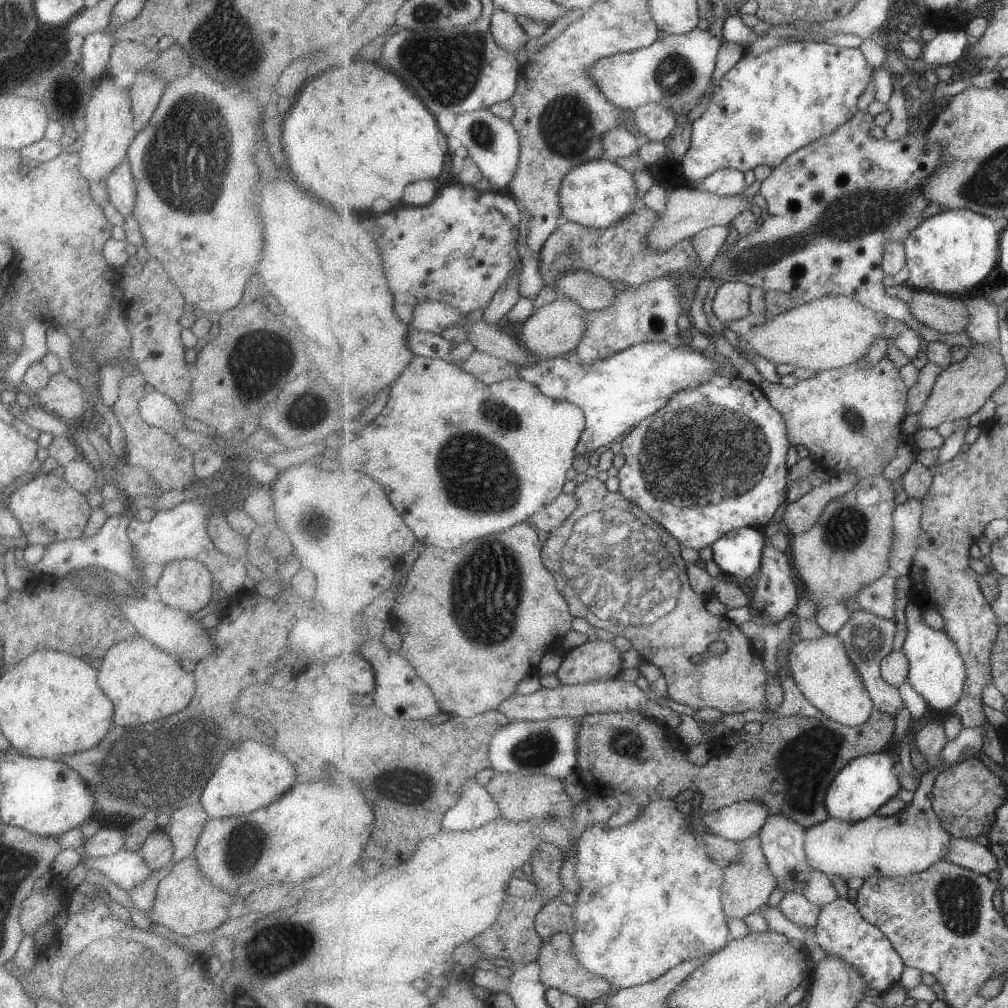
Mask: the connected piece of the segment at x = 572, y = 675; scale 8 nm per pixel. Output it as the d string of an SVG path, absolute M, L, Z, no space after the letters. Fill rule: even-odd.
M585 641L568 651L555 674L561 685L615 680L622 672L621 654L612 642Z

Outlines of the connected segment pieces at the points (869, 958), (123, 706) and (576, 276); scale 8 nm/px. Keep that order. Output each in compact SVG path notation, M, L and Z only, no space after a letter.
M836 898L835 902L822 907L819 924L815 929L819 944L825 948L827 954L835 954L849 962L849 966L857 968L865 984L871 989L879 990L880 995L897 986L902 980L907 967L901 955L895 950L893 943L885 933L867 922L859 907L849 898Z
M141 636L127 638L115 644L115 648L111 646L101 660L97 686L113 702L113 724L115 726L145 724L157 718L171 716L185 708L195 694L195 680L191 673L186 672L183 666L179 666L179 662L171 654L161 652L155 648L155 644L147 642Z
M575 271L563 274L557 280L555 292L575 300L587 311L612 309L617 306L619 290L613 281L591 274L591 271Z

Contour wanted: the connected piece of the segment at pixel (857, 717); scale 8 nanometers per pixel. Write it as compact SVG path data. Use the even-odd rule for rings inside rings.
M824 634L813 640L792 643L789 660L793 676L801 692L822 710L825 717L841 725L856 727L871 720L875 703L860 670L855 666L843 640L838 634Z

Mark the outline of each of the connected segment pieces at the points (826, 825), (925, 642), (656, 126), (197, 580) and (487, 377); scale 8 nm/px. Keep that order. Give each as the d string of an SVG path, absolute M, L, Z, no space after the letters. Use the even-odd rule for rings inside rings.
M927 773L921 775L919 788L913 792L913 802L897 814L888 817L875 814L859 822L829 817L817 826L806 828L805 848L812 868L847 880L857 876L907 878L945 860L954 836L945 830L929 798L933 785Z
M910 600L905 610L907 627L903 643L903 652L911 664L909 683L925 699L929 709L945 712L951 710L965 695L966 664L956 643L946 631L938 632L930 628L921 614L919 605Z
M649 103L634 111L637 132L650 141L666 141L675 131L678 122L675 112L665 104Z
M171 560L162 566L156 589L165 606L194 614L211 600L213 578L196 560Z
M475 351L459 366L469 374L481 379L481 382L495 384L503 380L515 380L519 377L517 366L503 358L497 358L483 351Z

